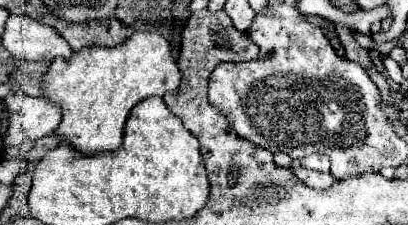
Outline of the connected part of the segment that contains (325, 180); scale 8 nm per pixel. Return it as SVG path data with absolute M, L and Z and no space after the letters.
M296 167L292 169L294 175L306 185L306 187L312 187L312 189L328 189L332 187L332 183L336 181L330 173L320 173L320 171L312 171L312 169L304 169L304 167Z

